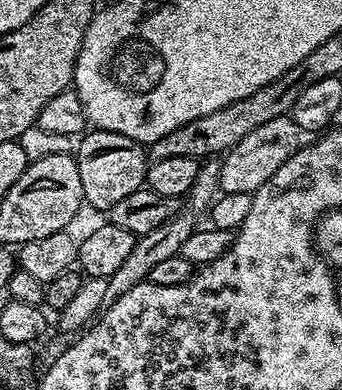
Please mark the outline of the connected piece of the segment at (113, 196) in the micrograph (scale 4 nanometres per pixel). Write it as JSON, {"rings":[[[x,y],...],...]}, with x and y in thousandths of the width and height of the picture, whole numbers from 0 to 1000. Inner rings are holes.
{"rings":[[[272,328],[249,338],[219,374],[216,400],[228,418],[228,449],[240,449],[249,518],[292,541],[333,531],[333,521],[368,510],[368,500],[392,500],[392,490],[424,472],[433,451],[439,403],[424,374],[333,336]]]}

